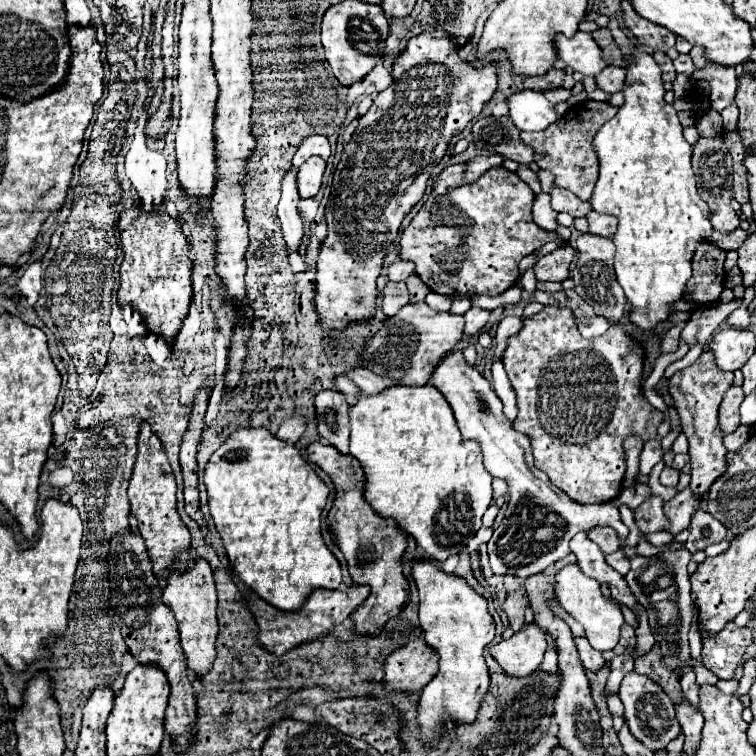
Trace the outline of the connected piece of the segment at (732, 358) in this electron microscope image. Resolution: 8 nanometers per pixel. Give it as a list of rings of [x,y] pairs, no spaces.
[[[723,328],[713,334],[707,348],[715,354],[715,364],[721,370],[741,370],[755,352],[755,334],[739,328]]]

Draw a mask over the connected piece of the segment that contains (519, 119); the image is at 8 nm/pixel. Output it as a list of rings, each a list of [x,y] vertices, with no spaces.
[[[521,90],[507,98],[509,116],[519,130],[543,130],[559,119],[543,92]]]

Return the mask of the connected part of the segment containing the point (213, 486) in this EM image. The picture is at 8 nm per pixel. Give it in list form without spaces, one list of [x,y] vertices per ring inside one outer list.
[[[239,428],[209,458],[205,466],[205,488],[209,496],[209,512],[217,532],[221,534],[231,566],[265,602],[281,610],[297,610],[315,588],[339,588],[339,562],[321,538],[321,512],[329,488],[293,444],[279,440],[265,428]]]

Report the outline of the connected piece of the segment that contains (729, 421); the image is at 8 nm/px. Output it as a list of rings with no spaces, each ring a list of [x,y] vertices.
[[[731,386],[729,392],[723,396],[723,402],[719,406],[719,428],[723,434],[731,434],[739,426],[739,406],[743,402],[745,394],[739,386]]]

